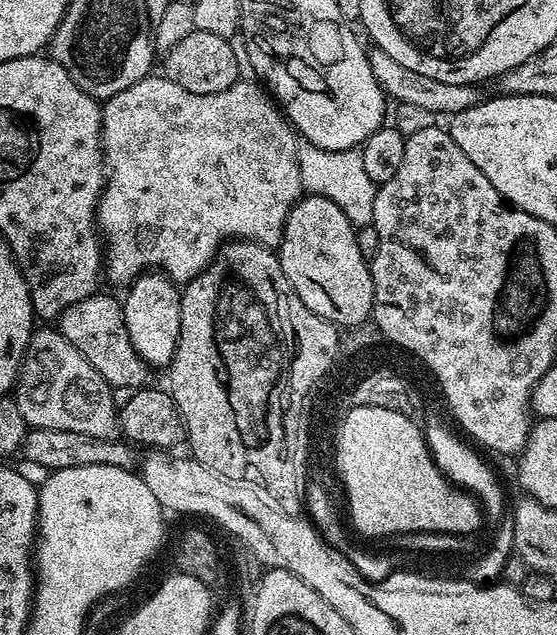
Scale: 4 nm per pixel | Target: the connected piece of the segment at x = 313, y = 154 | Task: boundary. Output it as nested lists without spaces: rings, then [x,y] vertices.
[[[301,141],[298,145],[298,172],[308,194],[317,194],[326,200],[334,200],[334,204],[338,204],[338,208],[346,212],[352,225],[357,228],[372,225],[374,196],[378,186],[370,180],[370,176],[366,176],[366,167],[362,165],[359,149],[323,150],[314,144]]]

